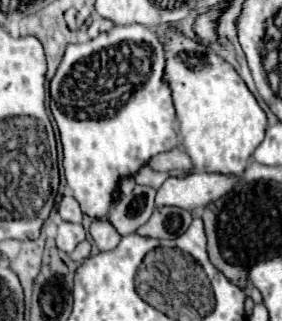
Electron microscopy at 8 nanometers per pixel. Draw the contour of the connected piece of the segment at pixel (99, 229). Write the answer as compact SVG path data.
M96 219L90 225L90 235L100 251L110 251L118 245L120 233L114 229L114 225L108 219Z

